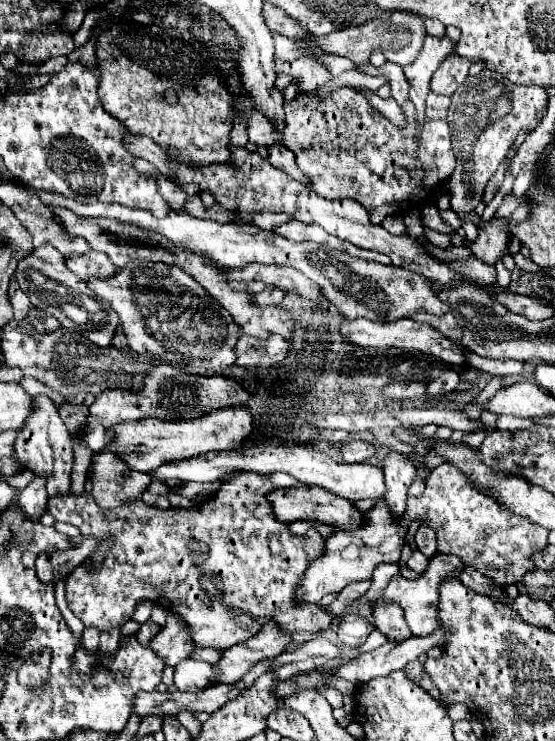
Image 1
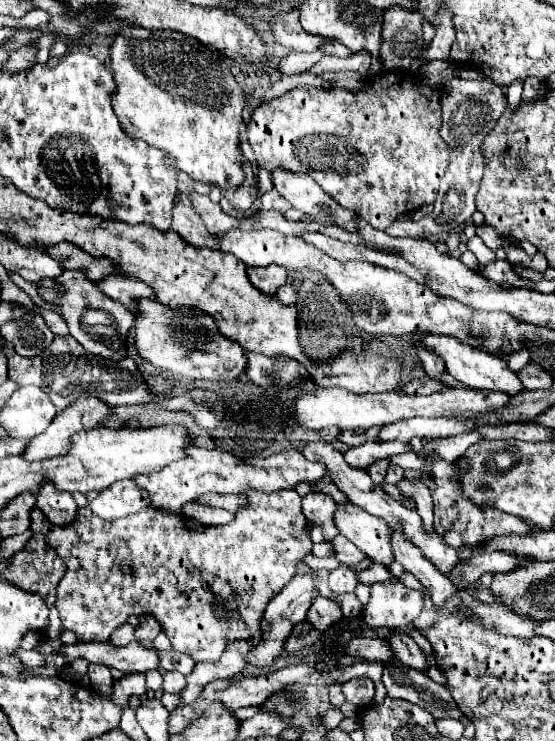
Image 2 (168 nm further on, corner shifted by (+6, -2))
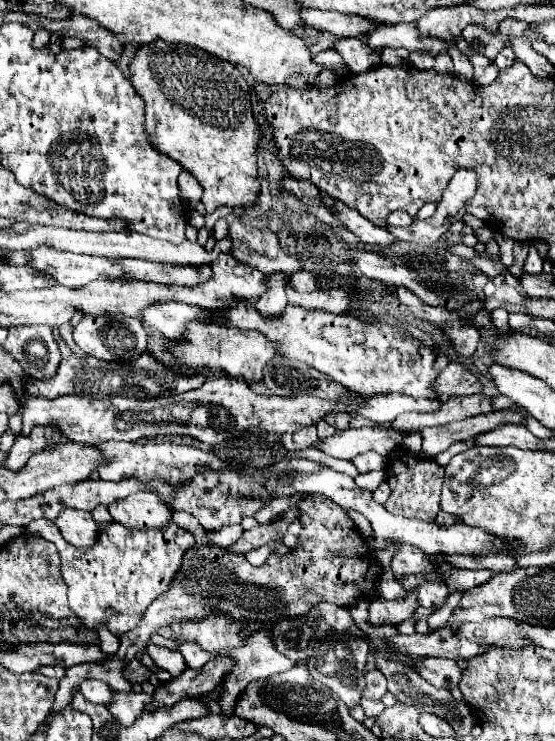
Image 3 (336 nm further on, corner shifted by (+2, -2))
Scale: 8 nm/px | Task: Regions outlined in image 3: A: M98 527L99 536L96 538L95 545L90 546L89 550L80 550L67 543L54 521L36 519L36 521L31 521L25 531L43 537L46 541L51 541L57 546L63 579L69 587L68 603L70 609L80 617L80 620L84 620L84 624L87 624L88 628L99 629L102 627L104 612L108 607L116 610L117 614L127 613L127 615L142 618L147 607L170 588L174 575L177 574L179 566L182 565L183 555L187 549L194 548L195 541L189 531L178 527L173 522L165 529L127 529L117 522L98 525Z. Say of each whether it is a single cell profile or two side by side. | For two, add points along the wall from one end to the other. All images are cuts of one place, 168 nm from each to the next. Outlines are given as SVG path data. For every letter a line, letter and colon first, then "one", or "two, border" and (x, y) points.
A: one

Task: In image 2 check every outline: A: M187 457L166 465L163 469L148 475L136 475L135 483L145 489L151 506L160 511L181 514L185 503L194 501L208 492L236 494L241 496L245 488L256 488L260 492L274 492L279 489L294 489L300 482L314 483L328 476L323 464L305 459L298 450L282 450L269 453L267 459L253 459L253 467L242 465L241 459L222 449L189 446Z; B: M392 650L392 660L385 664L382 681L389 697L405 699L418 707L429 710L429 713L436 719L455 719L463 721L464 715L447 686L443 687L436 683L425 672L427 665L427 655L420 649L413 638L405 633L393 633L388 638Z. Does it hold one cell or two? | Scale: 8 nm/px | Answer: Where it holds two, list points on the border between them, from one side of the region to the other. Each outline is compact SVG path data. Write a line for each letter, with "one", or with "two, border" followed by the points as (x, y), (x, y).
A: one
B: two, border (393, 659), (405, 665), (424, 670)

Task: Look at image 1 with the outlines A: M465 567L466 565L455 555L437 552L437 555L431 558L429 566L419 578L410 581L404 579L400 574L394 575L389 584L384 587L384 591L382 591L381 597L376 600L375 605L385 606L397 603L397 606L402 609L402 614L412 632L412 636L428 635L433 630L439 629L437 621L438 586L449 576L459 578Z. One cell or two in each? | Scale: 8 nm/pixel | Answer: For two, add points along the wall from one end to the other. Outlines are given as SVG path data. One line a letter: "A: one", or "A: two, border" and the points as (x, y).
A: one

